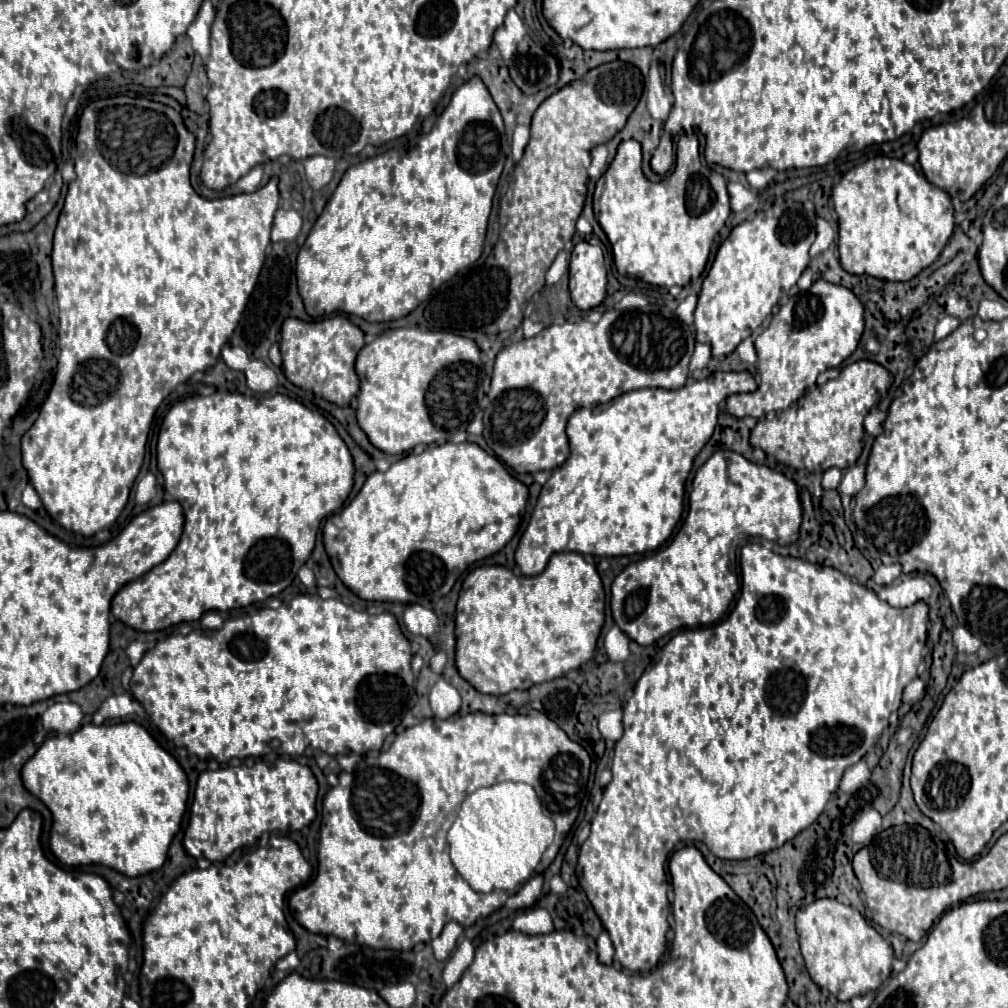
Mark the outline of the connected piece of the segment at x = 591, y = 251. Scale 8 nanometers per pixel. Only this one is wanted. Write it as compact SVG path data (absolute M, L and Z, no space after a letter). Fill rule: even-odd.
M580 241L570 259L570 295L572 303L582 309L598 307L606 297L606 265L600 247Z

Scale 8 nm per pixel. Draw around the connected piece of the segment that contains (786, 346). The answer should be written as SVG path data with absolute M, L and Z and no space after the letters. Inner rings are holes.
M818 279L806 293L790 297L772 317L770 325L754 339L758 353L760 385L754 393L730 395L726 399L732 417L766 417L772 411L784 411L808 389L816 385L816 377L830 367L840 367L848 359L864 331L864 307L858 297L842 287Z

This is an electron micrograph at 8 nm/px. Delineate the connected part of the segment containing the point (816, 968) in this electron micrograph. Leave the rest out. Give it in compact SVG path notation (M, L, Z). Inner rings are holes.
M818 899L796 913L796 933L812 981L828 989L838 1001L868 995L890 977L894 961L892 945L854 907L842 905L836 899Z

